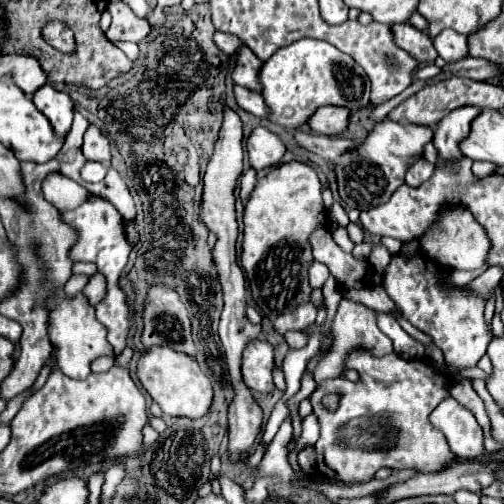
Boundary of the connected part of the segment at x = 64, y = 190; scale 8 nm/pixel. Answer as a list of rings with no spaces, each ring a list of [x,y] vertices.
[[[51,173],[43,181],[43,193],[45,193],[47,201],[51,201],[53,205],[57,205],[63,211],[75,209],[77,205],[83,204],[91,195],[85,187],[67,179],[61,173]]]

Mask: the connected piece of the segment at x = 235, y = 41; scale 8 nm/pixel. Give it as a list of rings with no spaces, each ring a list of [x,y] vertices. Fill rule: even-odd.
[[[221,31],[215,33],[215,43],[217,43],[217,47],[219,47],[223,53],[227,53],[227,55],[235,55],[237,49],[241,49],[241,47],[245,45],[239,37],[233,37],[233,35],[221,33]]]

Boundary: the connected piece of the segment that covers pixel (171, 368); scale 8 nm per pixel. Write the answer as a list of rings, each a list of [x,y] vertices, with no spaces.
[[[151,347],[141,355],[137,375],[145,391],[155,403],[159,403],[163,413],[173,417],[197,419],[209,411],[209,405],[213,401],[213,387],[193,357],[173,351],[171,347]]]

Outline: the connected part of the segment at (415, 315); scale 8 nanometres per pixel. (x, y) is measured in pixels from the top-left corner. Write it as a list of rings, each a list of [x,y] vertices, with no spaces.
[[[393,255],[391,263],[385,269],[383,287],[397,303],[403,317],[433,337],[435,345],[443,351],[447,365],[473,367],[485,355],[487,345],[493,339],[483,319],[483,301],[469,291],[445,291],[441,287],[441,279],[435,277],[435,271],[439,269],[441,267],[425,255],[417,255],[407,261],[399,255]]]

